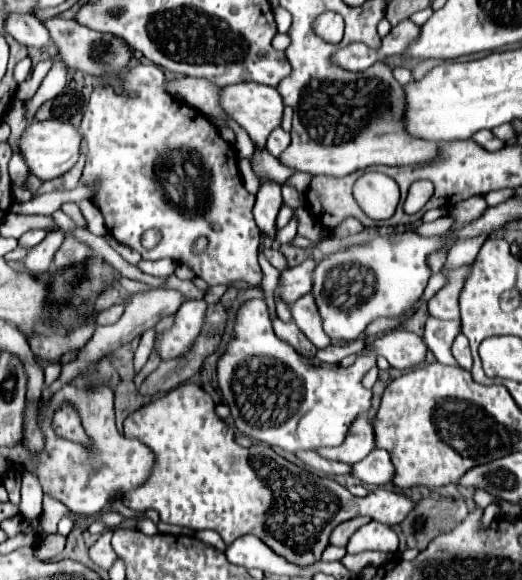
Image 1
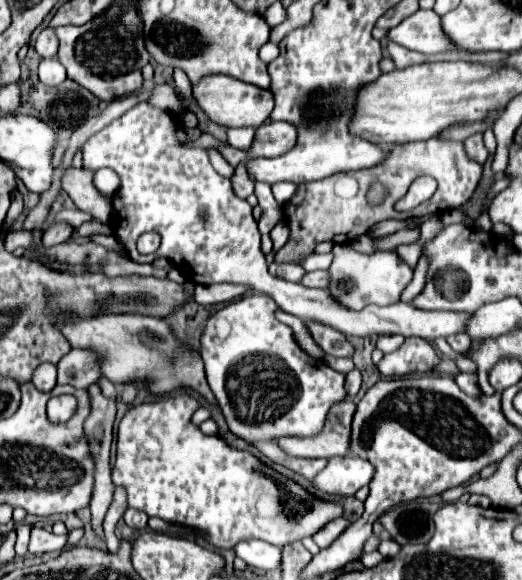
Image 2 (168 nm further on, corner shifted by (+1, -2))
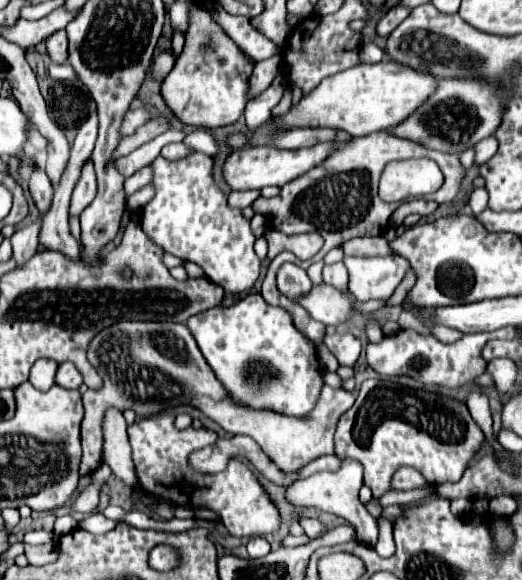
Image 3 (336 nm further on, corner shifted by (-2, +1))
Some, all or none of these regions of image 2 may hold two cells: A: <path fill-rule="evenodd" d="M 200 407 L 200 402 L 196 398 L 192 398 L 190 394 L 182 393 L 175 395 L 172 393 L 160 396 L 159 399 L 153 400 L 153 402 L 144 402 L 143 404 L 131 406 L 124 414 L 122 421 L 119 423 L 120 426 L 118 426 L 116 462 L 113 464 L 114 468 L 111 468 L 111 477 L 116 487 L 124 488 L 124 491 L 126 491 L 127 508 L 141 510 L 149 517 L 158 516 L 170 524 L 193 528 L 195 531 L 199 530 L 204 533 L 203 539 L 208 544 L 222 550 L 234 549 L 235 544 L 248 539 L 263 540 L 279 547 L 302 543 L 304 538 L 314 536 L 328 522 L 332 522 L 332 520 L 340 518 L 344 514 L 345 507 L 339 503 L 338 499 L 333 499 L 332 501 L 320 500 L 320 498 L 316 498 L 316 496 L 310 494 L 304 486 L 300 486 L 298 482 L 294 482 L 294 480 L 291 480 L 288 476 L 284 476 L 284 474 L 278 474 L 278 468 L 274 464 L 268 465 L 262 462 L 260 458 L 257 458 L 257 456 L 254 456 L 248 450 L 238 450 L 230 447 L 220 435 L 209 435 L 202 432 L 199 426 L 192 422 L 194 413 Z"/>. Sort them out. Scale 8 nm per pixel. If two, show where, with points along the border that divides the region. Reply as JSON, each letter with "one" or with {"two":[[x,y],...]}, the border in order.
{"A":"one"}

